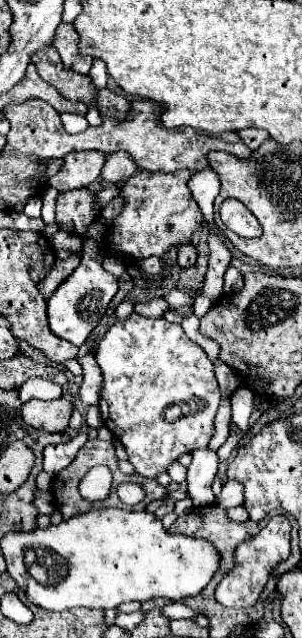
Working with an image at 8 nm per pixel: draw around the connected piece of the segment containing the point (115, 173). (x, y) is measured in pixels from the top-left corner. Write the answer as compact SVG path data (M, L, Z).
M112 153L106 157L106 163L102 167L100 177L110 183L124 183L130 175L134 175L138 167L134 167L134 161L126 153Z

